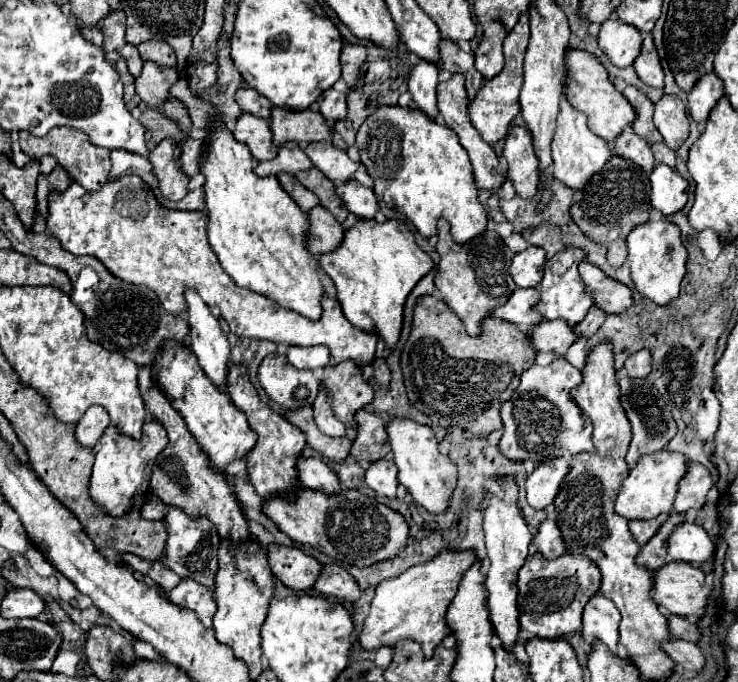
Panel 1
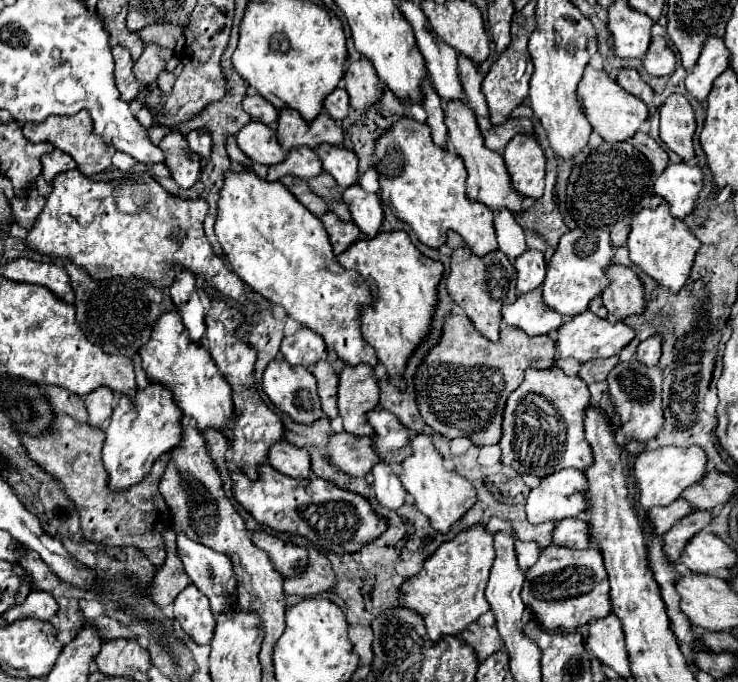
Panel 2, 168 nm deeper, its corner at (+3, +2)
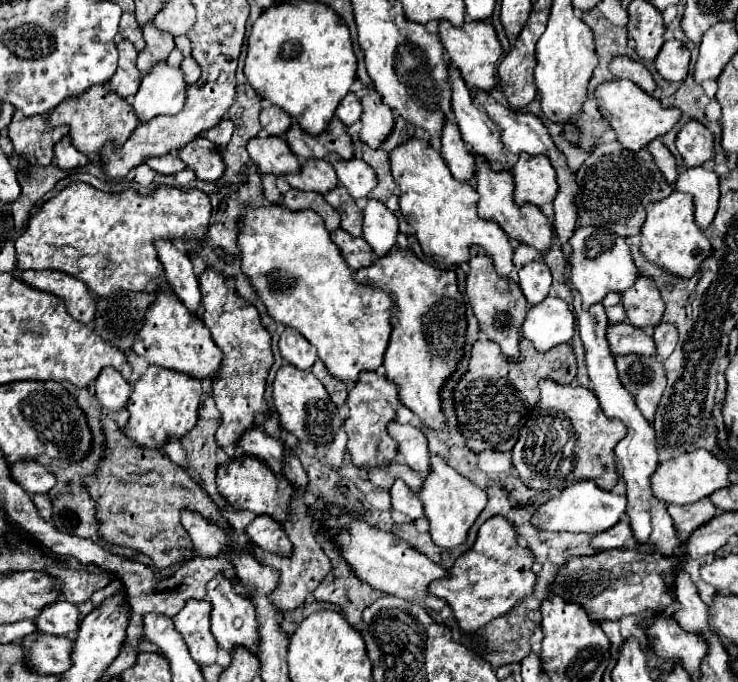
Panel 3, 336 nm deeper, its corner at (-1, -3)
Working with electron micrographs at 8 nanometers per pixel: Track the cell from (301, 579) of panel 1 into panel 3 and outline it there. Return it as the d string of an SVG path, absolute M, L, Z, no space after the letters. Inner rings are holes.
M267 514L257 516L247 526L247 536L267 552L275 552L275 554L281 554L281 556L291 554L291 542L289 542L285 530Z

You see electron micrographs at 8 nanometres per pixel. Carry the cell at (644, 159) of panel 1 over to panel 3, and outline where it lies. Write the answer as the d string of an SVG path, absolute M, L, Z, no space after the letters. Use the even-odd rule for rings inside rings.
M655 140L647 146L647 150L653 154L655 164L659 166L659 170L665 174L665 178L669 180L669 184L673 186L679 172L677 172L677 164L675 164L675 156L665 148L665 144L661 140Z

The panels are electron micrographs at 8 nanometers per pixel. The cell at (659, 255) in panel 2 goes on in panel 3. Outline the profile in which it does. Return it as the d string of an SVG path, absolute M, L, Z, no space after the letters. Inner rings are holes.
M673 190L671 196L663 198L661 202L649 202L647 210L647 220L641 228L641 252L643 256L671 272L673 276L681 278L691 278L697 270L699 264L709 256L711 244L707 236L701 232L701 228L695 224L695 212L693 212L693 196L685 192Z

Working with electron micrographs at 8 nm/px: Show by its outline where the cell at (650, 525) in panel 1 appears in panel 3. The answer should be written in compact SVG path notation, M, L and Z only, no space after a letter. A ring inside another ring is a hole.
M705 498L705 502L695 502L693 506L669 504L667 510L675 522L675 528L679 530L681 540L685 540L693 530L697 530L717 514L717 508L709 498Z

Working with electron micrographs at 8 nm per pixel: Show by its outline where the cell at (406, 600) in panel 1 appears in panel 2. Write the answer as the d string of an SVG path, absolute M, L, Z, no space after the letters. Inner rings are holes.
M473 525L471 529L461 531L451 541L441 543L437 551L423 563L423 569L417 575L405 579L405 583L399 587L399 595L403 595L399 607L413 609L423 619L431 641L439 641L443 635L459 635L467 625L471 625L483 613L489 611L489 603L485 601L483 593L487 587L491 565L493 565L493 535L485 533L483 525Z

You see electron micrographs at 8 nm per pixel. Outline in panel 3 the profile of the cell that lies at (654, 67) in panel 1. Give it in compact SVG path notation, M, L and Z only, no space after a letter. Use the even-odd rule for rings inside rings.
M669 40L663 44L663 48L655 60L655 66L665 80L683 82L687 78L689 58L691 58L691 52L683 42Z

